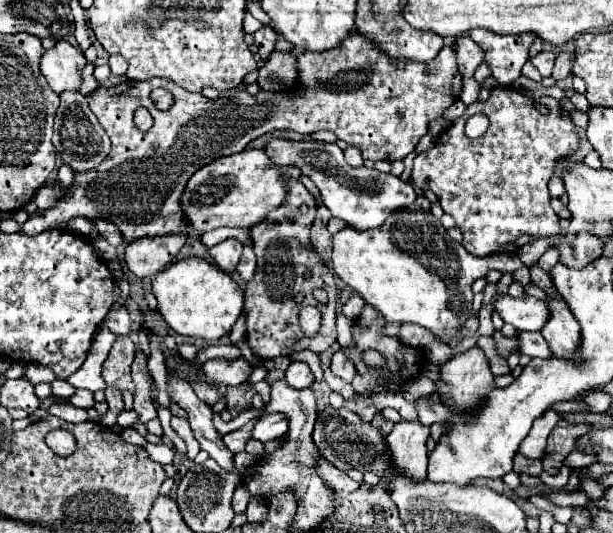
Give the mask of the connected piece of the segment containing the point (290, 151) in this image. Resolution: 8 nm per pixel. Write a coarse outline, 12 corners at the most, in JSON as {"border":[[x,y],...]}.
{"border":[[274,138],[278,166],[310,176],[332,216],[380,226],[416,202],[410,182],[352,168],[342,148]]}

